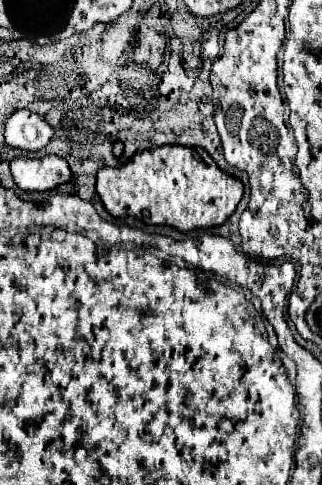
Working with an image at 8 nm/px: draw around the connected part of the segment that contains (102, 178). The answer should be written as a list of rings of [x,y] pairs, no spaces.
[[[160,146],[160,148],[136,152],[130,160],[126,160],[120,166],[106,166],[98,170],[96,178],[98,178],[96,192],[100,194],[100,200],[108,210],[108,214],[116,218],[140,216],[142,210],[148,210],[152,214],[152,224],[168,224],[180,232],[224,224],[234,214],[244,194],[244,184],[238,178],[220,170],[216,162],[210,160],[210,156],[206,156],[204,150],[196,150],[188,146]]]

